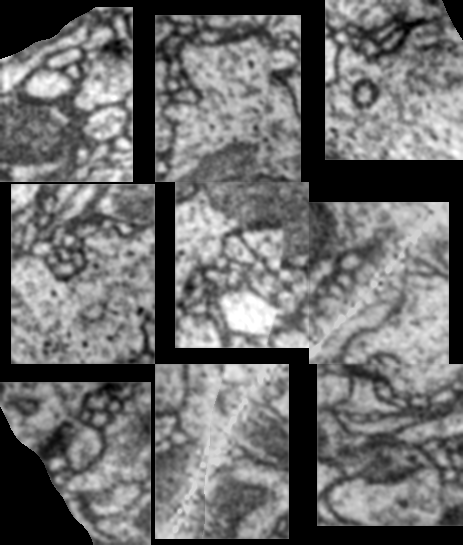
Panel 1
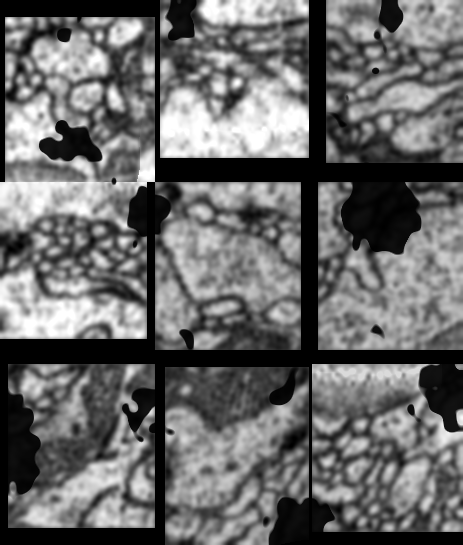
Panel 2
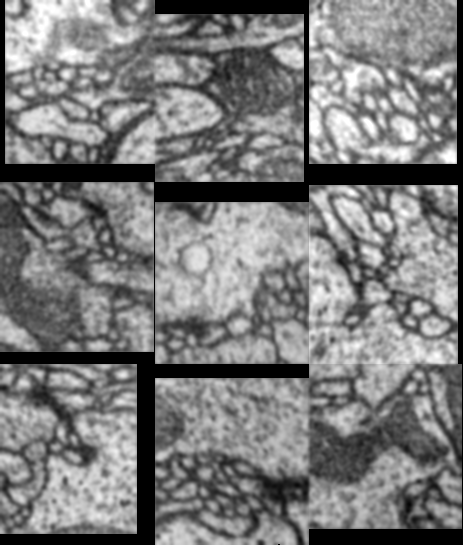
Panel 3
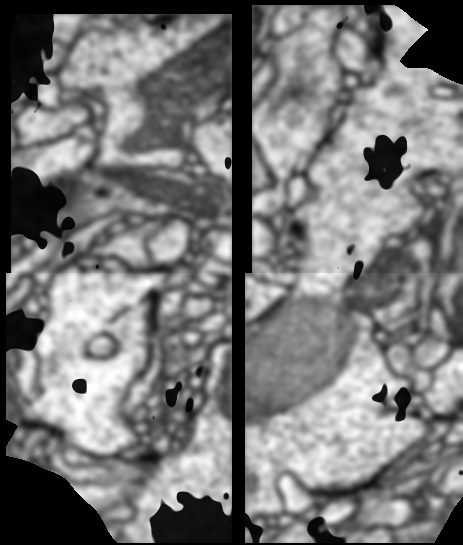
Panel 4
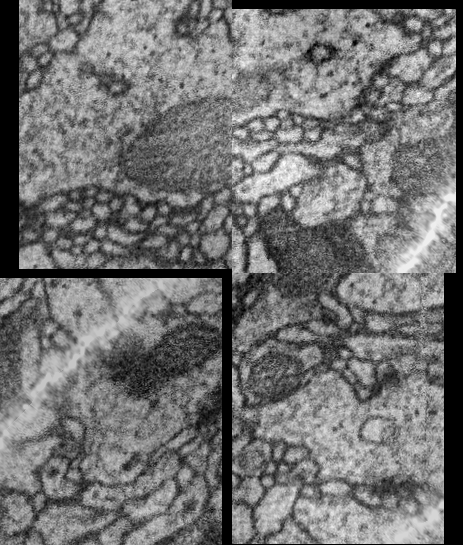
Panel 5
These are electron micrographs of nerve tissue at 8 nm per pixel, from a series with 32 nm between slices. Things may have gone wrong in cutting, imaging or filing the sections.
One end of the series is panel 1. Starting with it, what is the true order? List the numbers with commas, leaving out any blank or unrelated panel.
1, 4, 2, 3, 5

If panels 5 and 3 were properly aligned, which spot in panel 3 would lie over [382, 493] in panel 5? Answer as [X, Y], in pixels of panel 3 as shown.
[198, 332]

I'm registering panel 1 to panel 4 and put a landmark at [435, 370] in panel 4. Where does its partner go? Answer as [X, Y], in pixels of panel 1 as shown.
[120, 101]

